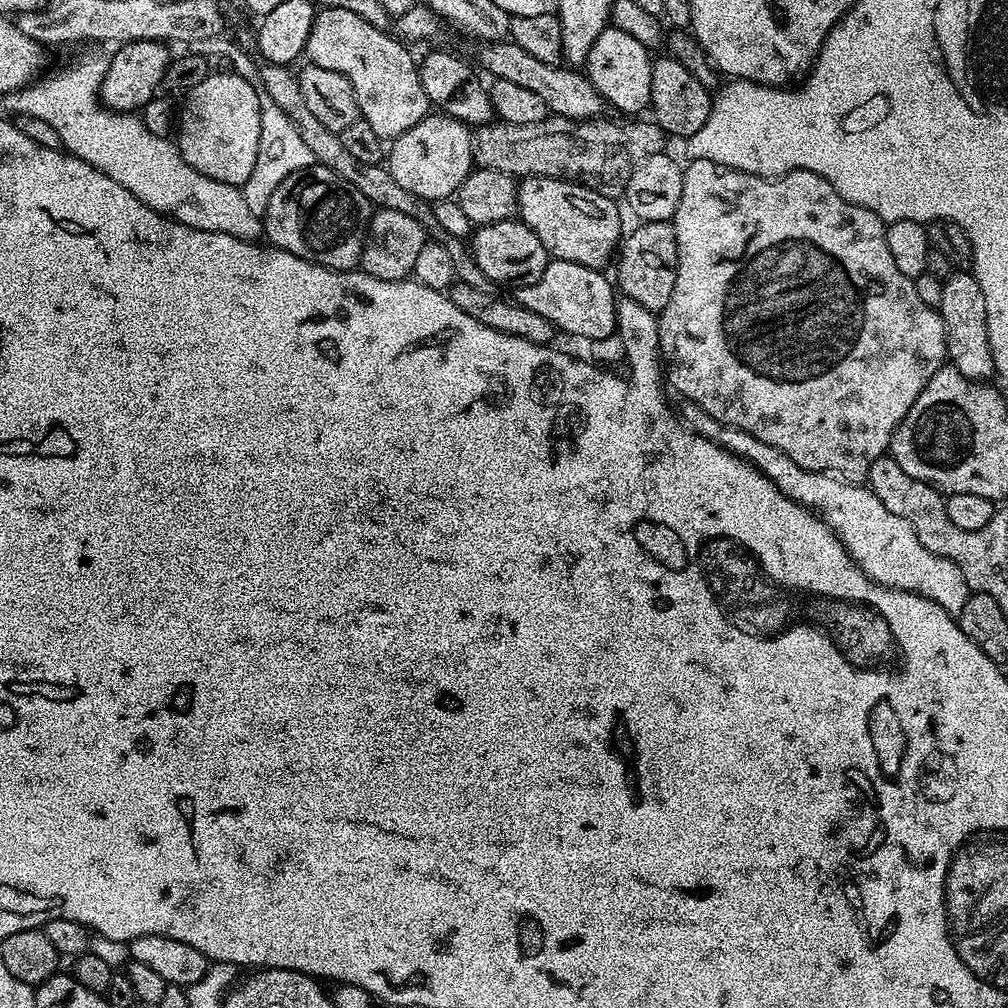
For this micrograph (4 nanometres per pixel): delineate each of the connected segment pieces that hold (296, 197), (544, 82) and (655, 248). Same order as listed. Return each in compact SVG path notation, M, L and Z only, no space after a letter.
M313 166L290 174L290 178L286 178L282 186L270 194L270 206L266 206L262 217L262 232L265 237L268 235L267 243L271 247L286 250L303 260L313 260L316 264L333 268L335 272L347 272L359 265L373 211L373 205L360 193L360 189L329 168Z
M488 42L483 45L480 52L479 67L489 72L489 77L514 82L526 90L534 90L542 102L546 102L549 113L565 116L571 120L591 120L599 117L606 102L598 94L596 87L588 80L583 71L573 70L571 67L557 66L556 64L543 64L534 58L534 54L526 54L522 46L511 42Z
M645 220L635 226L637 228L629 236L627 233L619 245L614 280L627 299L659 314L666 302L670 302L670 294L674 294L674 278L678 278L676 231L666 220Z

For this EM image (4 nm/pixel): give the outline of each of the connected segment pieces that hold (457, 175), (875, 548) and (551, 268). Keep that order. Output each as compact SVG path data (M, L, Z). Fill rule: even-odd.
M425 116L413 128L406 130L406 134L391 141L386 152L386 167L394 182L402 186L402 190L410 190L410 194L421 196L429 202L449 199L460 191L462 182L474 170L472 132L469 125L453 116Z
M692 410L692 413L686 416L686 420L699 435L718 437L719 443L729 452L749 460L797 504L803 504L804 507L819 513L831 526L836 537L844 543L849 556L871 580L877 584L885 584L887 588L897 588L903 592L924 596L927 600L933 600L935 604L942 606L942 610L949 612L953 618L959 617L962 606L966 606L966 598L970 594L962 570L958 570L954 562L928 550L918 538L914 526L906 522L906 518L890 514L890 510L882 506L882 502L872 493L871 488L849 484L848 481L827 472L807 472L774 446L754 439L751 434L741 432L739 428L722 427L717 420L702 411Z
M549 259L546 270L533 284L525 284L515 289L515 303L523 308L542 314L552 324L553 329L581 336L584 340L604 340L617 331L616 306L618 292L613 281L604 277L599 268L587 268L578 262Z

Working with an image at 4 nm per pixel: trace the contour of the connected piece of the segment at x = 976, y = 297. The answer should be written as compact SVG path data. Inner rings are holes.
M964 270L953 271L941 286L942 298L938 311L944 323L944 341L948 347L946 356L951 367L959 370L966 378L984 382L994 372L990 338L986 330L986 297L975 275L968 270L960 271Z

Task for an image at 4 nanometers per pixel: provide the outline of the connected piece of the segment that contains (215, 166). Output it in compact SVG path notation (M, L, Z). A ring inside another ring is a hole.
M231 70L213 71L202 82L198 82L198 86L194 86L186 94L185 100L188 101L184 104L184 113L181 116L179 113L178 116L180 159L190 162L190 166L206 174L206 178L243 186L250 178L250 174L254 174L254 162L258 162L258 138L262 134L260 98L261 93L257 85L246 82L246 78L236 75Z

